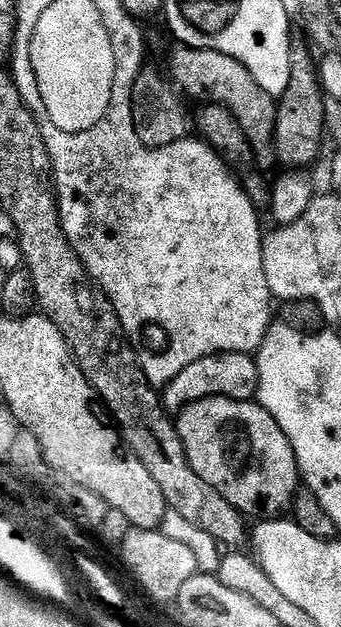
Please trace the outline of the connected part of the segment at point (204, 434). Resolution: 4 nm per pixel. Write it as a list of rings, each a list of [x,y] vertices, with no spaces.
[[[228,397],[201,399],[179,412],[177,424],[185,455],[193,471],[197,471],[197,475],[201,475],[209,487],[221,491],[221,495],[225,495],[228,503],[244,518],[279,519],[290,510],[295,492],[301,488],[297,459],[289,439],[285,439],[285,431],[277,427],[273,415],[269,415],[269,411],[265,411],[262,405],[255,401],[234,401]]]

